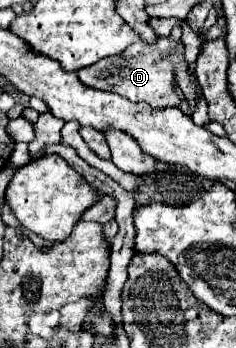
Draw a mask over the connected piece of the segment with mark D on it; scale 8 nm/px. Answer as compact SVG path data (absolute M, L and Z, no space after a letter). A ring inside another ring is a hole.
M161 37L159 43L147 45L147 51L141 53L139 45L131 45L121 55L113 55L111 59L101 59L95 63L95 67L85 67L83 71L77 71L83 85L99 91L111 91L119 93L121 97L133 101L133 103L149 103L155 109L165 107L177 107L185 115L193 115L197 99L201 95L201 89L195 81L195 77L189 73L189 63L185 59L185 45L179 41L173 41L171 37ZM173 85L179 85L183 97L177 97L177 91Z

